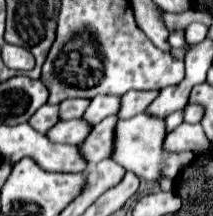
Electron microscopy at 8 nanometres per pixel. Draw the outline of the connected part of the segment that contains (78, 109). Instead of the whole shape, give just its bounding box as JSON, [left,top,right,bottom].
[60,99,90,119]

